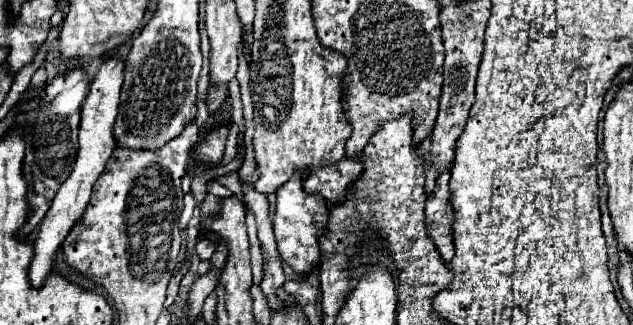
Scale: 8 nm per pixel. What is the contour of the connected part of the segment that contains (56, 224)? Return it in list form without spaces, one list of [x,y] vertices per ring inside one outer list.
[[[110,57],[104,61],[98,75],[90,83],[90,93],[82,105],[80,143],[78,143],[78,157],[76,157],[74,169],[72,169],[70,177],[62,183],[62,187],[58,189],[56,197],[52,199],[52,207],[48,209],[48,213],[40,225],[40,231],[36,235],[36,241],[34,241],[34,259],[30,265],[30,281],[34,283],[34,287],[42,285],[46,273],[50,271],[50,267],[54,263],[58,247],[66,239],[72,225],[82,217],[82,211],[86,209],[86,205],[90,201],[92,187],[94,187],[96,179],[100,177],[100,173],[104,171],[104,165],[116,147],[116,141],[112,137],[112,127],[114,127],[114,119],[118,115],[118,103],[120,103],[118,95],[120,95],[122,77],[124,77],[122,67],[124,67],[122,61]]]

